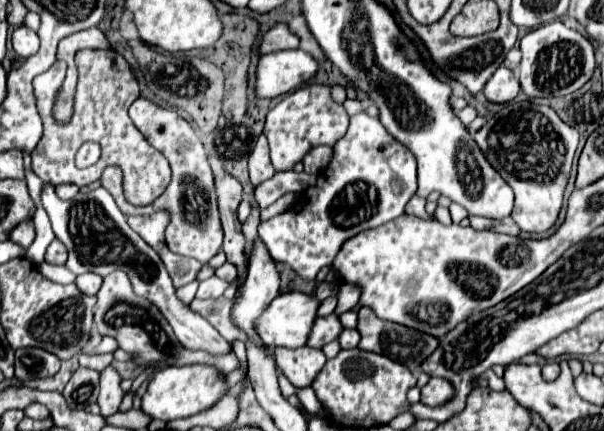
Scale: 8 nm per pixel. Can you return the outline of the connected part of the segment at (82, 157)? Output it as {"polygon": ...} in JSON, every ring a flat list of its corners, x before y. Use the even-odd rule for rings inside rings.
{"polygon":[[87,142,79,148,77,152,77,166,85,168,85,166,91,166,99,160,99,144,97,142]]}

